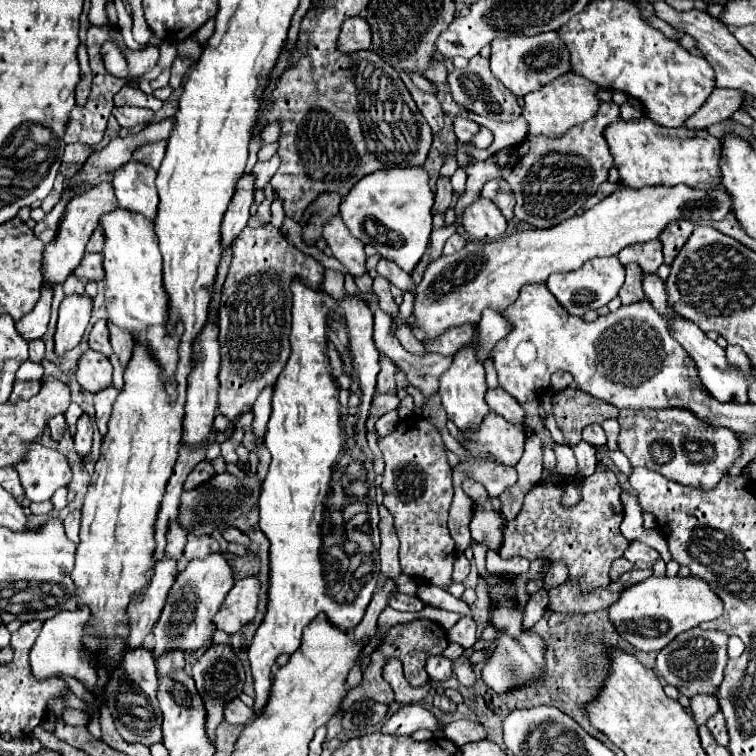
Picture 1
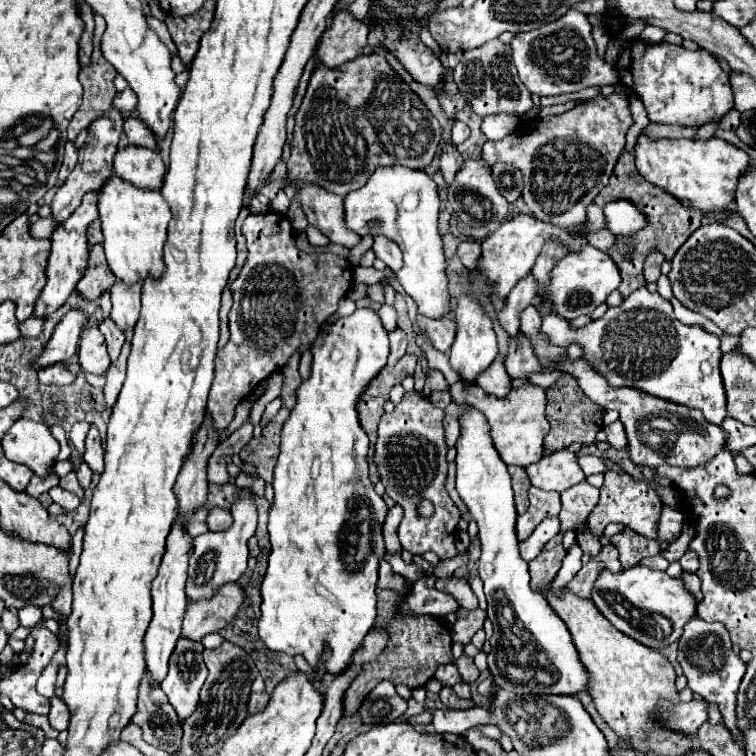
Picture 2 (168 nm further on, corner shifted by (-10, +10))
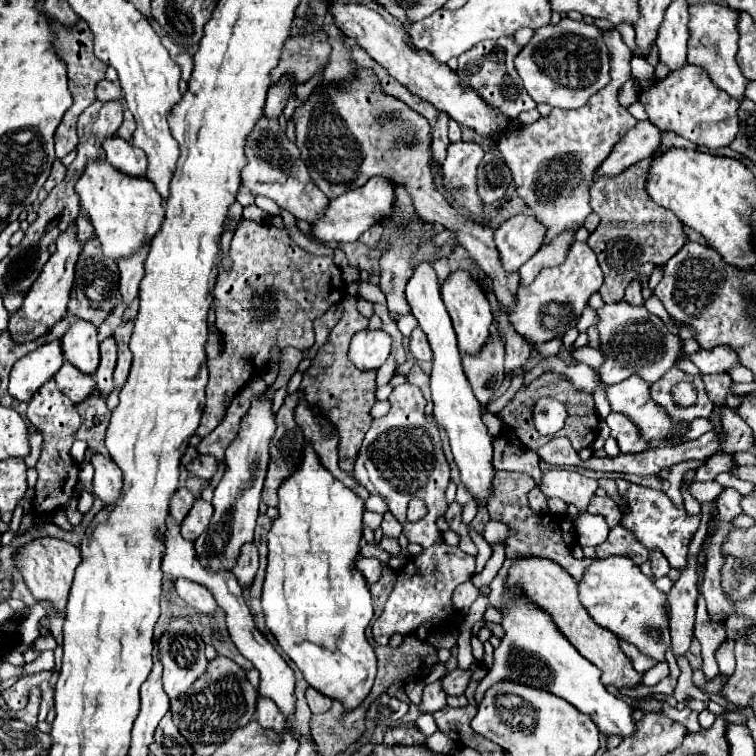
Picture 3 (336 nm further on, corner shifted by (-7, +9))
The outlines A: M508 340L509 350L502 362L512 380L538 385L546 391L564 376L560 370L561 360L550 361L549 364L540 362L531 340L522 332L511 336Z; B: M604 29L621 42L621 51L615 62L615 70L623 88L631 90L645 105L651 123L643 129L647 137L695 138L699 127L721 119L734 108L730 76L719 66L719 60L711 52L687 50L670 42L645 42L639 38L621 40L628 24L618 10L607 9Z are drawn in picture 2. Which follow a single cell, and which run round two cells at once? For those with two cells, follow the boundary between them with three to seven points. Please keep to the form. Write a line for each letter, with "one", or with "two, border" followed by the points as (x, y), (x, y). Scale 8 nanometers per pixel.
A: two, border (559, 369), (555, 368), (544, 373), (533, 373), (528, 378), (530, 382)
B: two, border (651, 123), (696, 125), (698, 127)

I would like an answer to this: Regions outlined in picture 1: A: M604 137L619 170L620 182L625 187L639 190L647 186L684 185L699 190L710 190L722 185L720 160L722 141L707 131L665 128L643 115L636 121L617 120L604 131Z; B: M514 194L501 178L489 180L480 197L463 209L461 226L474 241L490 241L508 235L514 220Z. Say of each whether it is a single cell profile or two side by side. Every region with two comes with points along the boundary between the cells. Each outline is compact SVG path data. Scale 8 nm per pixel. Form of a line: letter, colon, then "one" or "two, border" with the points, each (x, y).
A: one
B: two, border (480, 197), (484, 196), (490, 199), (509, 223)

